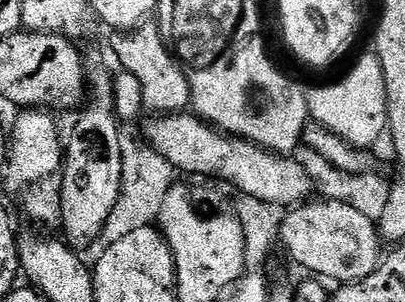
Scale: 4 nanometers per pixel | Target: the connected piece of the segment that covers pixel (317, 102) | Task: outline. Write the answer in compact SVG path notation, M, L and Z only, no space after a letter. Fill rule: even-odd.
M369 54L370 55L364 56L363 59L360 60L359 63L356 64L355 67L352 68L351 71L339 81L339 83L334 83L331 85L331 87L318 87L315 89L315 91L312 91L312 89L306 91L306 104L310 110L310 119L313 120L315 124L327 127L332 133L336 133L340 138L342 138L343 141L346 143L351 143L353 147L359 149L373 148L373 143L376 142L381 135L383 138L384 132L388 127L388 120L386 118L386 86L384 85L384 73L382 72L382 66L380 65L377 54Z

